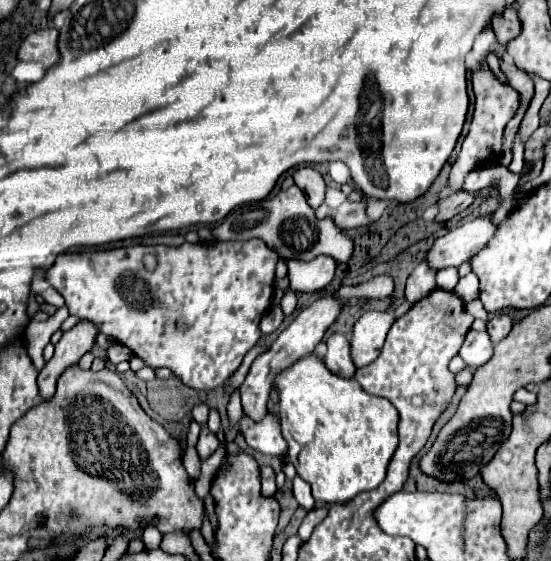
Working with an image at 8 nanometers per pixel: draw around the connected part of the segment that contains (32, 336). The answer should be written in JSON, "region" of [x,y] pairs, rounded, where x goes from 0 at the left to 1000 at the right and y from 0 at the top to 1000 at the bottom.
{"region":[[[113,545],[102,553],[98,563],[91,563],[91,570],[56,572],[47,585],[47,613],[51,613],[51,631],[58,635],[58,645],[69,661],[80,656],[80,638],[76,638],[76,624],[80,617],[91,610],[91,599],[109,585],[109,578],[123,567],[123,549]]]}

